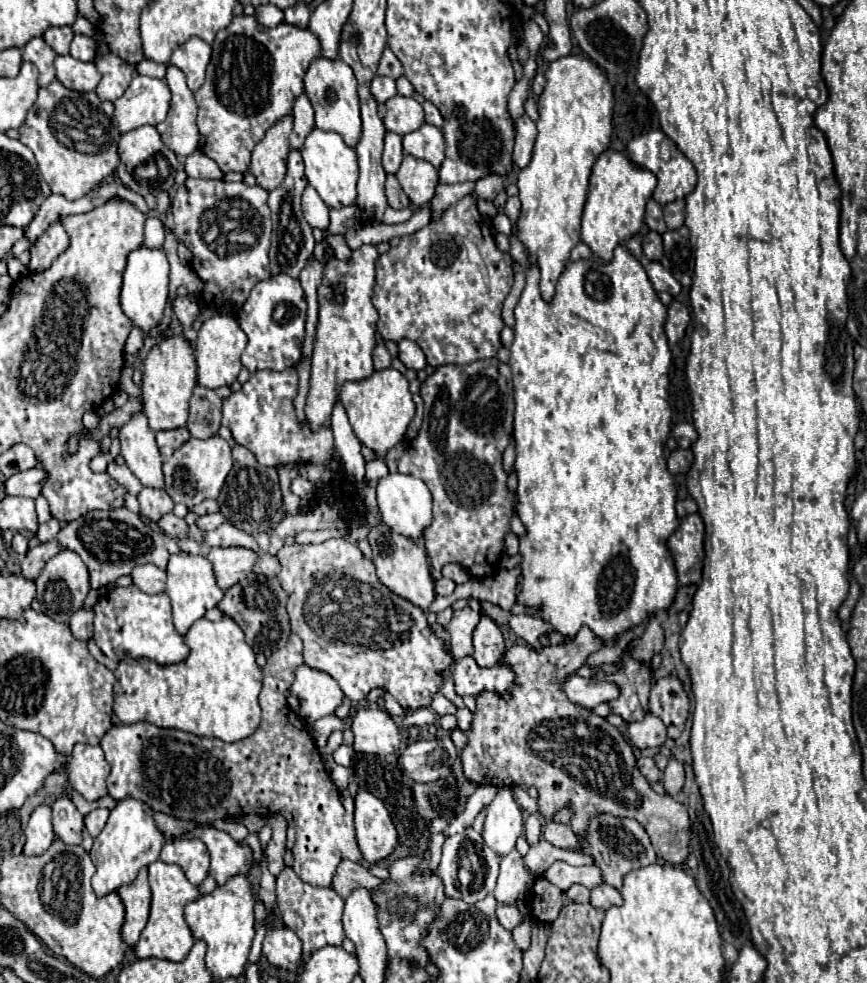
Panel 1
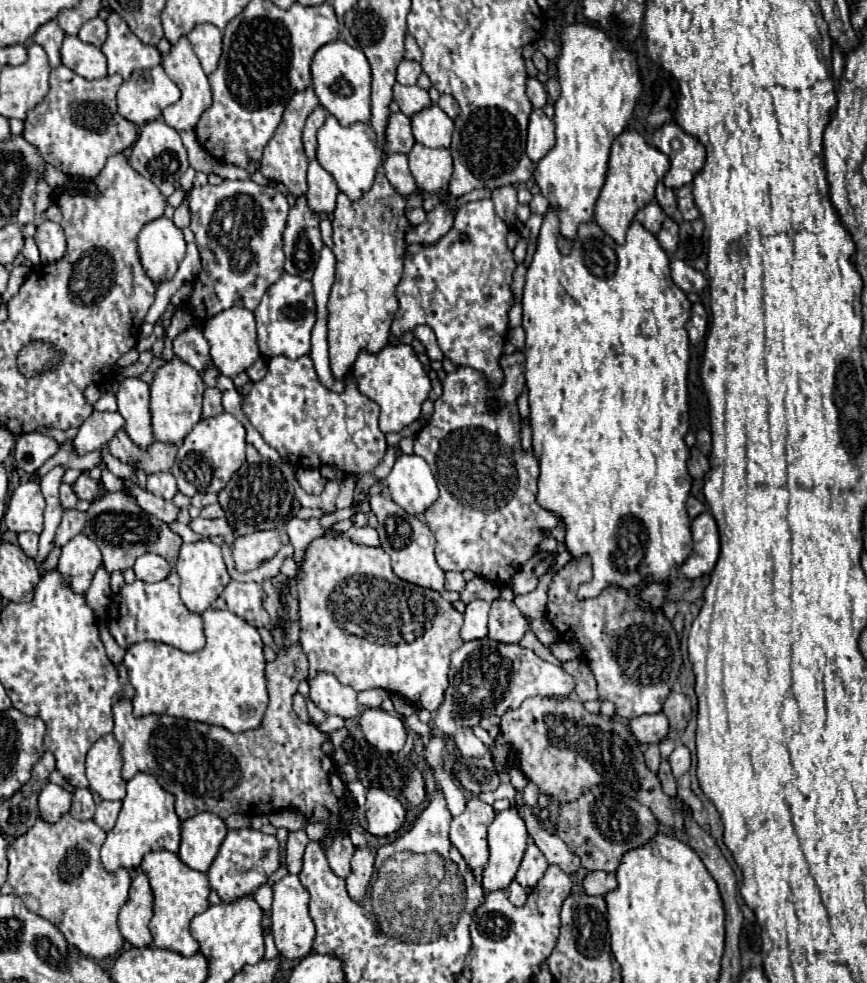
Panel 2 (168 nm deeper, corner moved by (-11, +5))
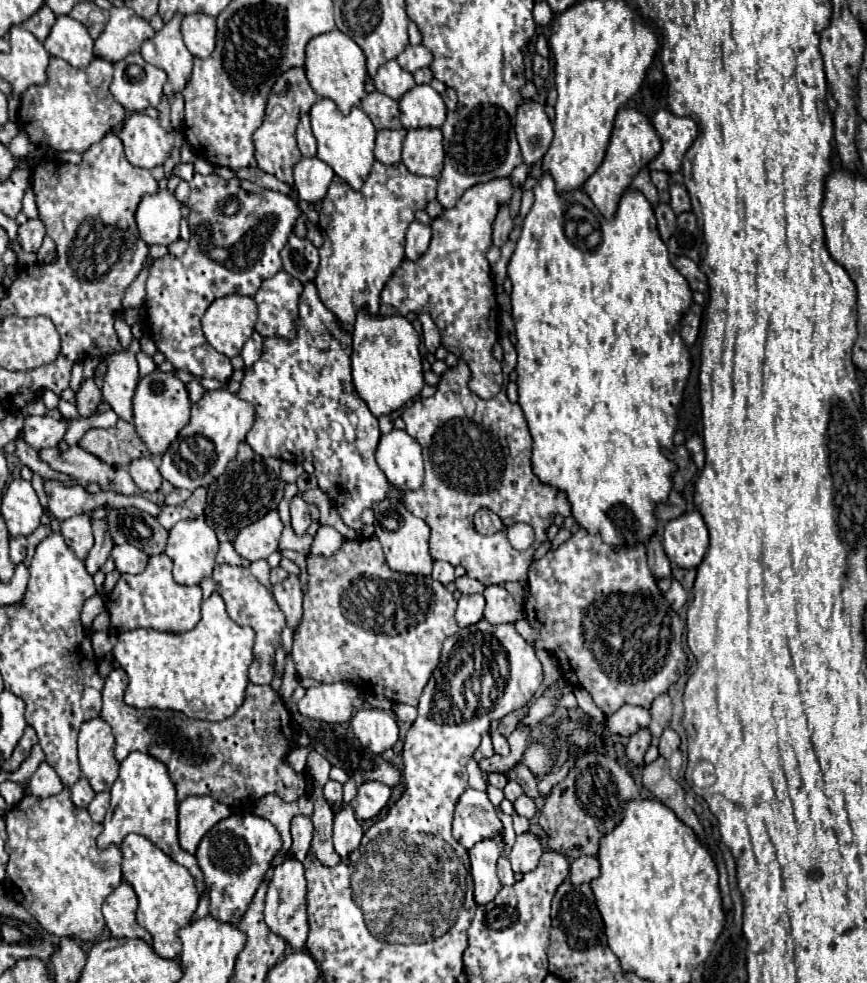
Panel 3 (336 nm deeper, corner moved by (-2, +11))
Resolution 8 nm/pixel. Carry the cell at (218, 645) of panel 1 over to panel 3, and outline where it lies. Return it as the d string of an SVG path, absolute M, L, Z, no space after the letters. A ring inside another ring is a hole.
M217 592L203 600L201 614L201 622L181 634L153 628L135 628L119 634L113 656L129 676L125 690L125 702L129 706L175 710L195 720L219 722L233 716L243 704L255 632L229 618L225 602Z

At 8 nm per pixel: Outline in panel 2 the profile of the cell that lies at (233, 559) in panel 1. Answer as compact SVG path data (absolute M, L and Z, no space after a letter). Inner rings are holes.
M278 530L268 532L252 532L246 536L238 536L232 544L232 558L238 572L256 570L262 562L270 560L280 550L280 534Z

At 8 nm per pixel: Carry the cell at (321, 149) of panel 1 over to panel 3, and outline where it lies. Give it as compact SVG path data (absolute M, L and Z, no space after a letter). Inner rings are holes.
M321 98L317 104L313 104L309 114L313 136L317 138L317 158L327 162L335 170L335 174L343 178L353 190L359 190L375 162L373 146L377 130L373 122L359 106L353 106L349 114L341 114L337 104L329 98Z

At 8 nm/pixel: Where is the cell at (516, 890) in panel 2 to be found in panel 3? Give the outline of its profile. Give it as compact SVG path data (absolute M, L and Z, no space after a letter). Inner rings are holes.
M503 856L497 860L497 876L499 876L499 880L501 880L503 886L511 886L511 884L515 882L515 878L513 878L513 870L511 870L511 864L509 864L509 860L503 858Z

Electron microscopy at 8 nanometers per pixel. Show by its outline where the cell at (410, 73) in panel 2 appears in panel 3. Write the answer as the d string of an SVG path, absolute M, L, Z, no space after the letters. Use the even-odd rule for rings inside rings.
M419 44L419 46L407 46L399 56L397 56L397 62L401 64L401 68L409 70L409 72L415 72L419 68L425 68L433 62L433 56L431 52Z

